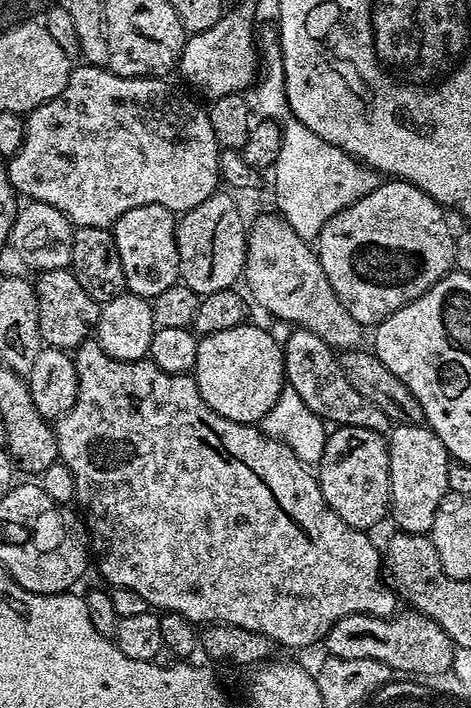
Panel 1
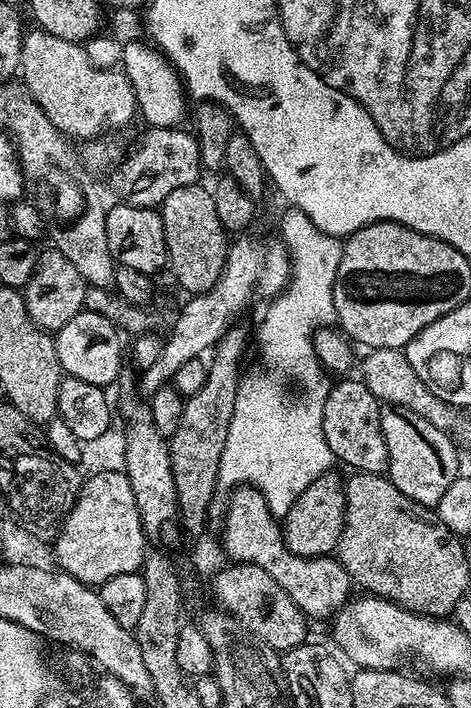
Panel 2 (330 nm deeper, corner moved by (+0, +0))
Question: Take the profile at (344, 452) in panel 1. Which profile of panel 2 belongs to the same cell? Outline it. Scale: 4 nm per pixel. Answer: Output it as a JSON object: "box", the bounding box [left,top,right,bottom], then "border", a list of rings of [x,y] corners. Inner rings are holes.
{"box":[282,470,346,556],"border":[[[336,470],[323,472],[302,494],[298,502],[282,517],[284,545],[299,556],[332,556],[335,553],[340,535],[344,529],[346,514],[346,494],[344,493],[345,477],[339,476]]]}

